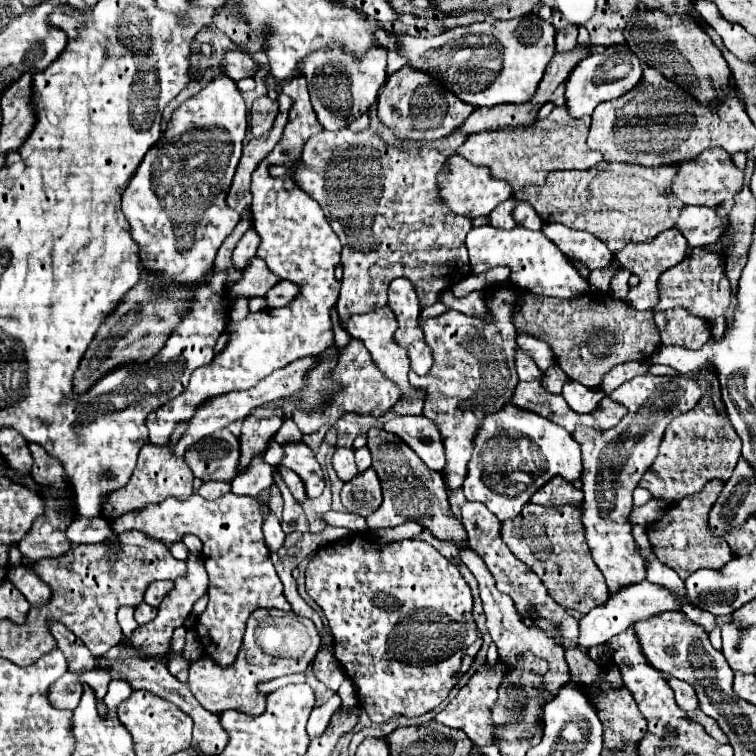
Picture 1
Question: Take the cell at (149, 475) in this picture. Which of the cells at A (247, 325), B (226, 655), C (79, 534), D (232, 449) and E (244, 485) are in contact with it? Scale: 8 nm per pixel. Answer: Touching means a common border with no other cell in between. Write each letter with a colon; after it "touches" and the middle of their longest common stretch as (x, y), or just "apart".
A: touches (156, 444)
B: touches (152, 504)
C: touches (105, 519)
D: touches (188, 467)
E: apart

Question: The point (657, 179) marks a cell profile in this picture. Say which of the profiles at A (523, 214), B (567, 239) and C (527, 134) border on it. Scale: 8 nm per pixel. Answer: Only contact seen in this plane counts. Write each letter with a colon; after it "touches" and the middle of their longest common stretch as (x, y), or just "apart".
A: touches (533, 208)
B: touches (570, 228)
C: touches (558, 170)

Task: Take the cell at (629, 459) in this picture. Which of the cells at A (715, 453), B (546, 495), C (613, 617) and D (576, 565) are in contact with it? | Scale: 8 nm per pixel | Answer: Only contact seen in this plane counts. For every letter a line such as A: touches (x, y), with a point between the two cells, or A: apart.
A: touches (672, 420)
B: touches (582, 497)
C: touches (628, 585)
D: touches (591, 553)

